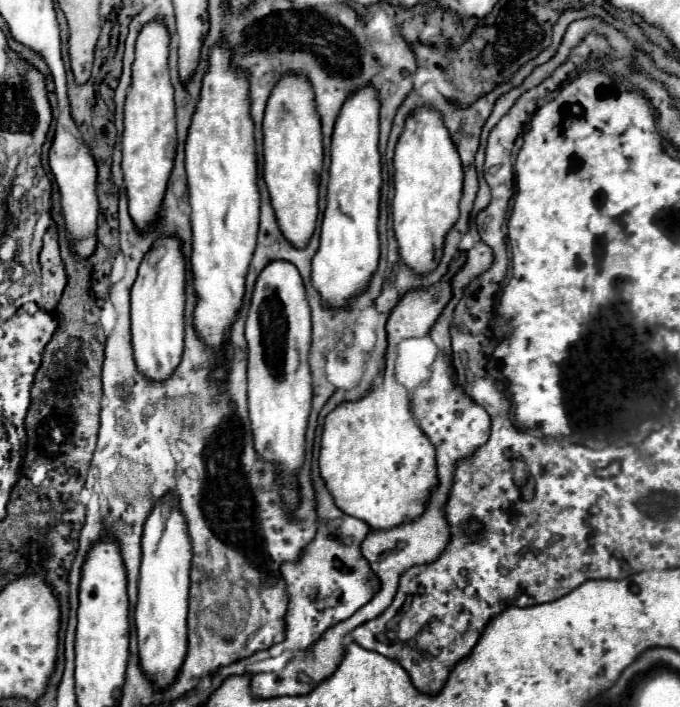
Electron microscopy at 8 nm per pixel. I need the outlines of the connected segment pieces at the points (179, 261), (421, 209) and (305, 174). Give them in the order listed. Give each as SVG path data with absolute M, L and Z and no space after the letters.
M175 237L159 239L139 267L137 281L131 289L131 343L133 357L139 373L155 383L165 381L181 363L183 355L183 309L185 309L185 259L181 255L181 243Z
M417 111L417 115L407 119L395 149L393 165L395 197L391 209L399 255L413 273L427 275L439 265L445 235L459 219L459 199L463 189L463 169L457 149L433 111Z
M283 75L267 103L263 121L263 179L281 235L295 247L305 249L317 225L319 177L323 169L321 121L315 111L313 87L303 75Z

